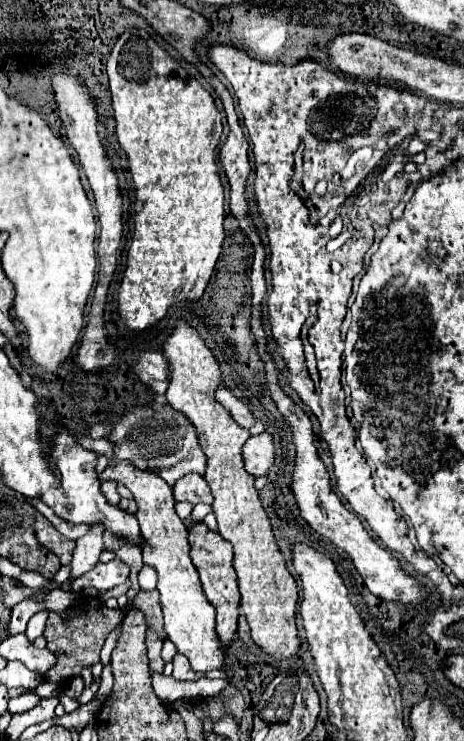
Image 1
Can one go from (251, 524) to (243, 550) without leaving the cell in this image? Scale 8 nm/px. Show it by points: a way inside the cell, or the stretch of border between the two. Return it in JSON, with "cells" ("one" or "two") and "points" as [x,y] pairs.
{"cells":"one","points":[[247,534]]}

